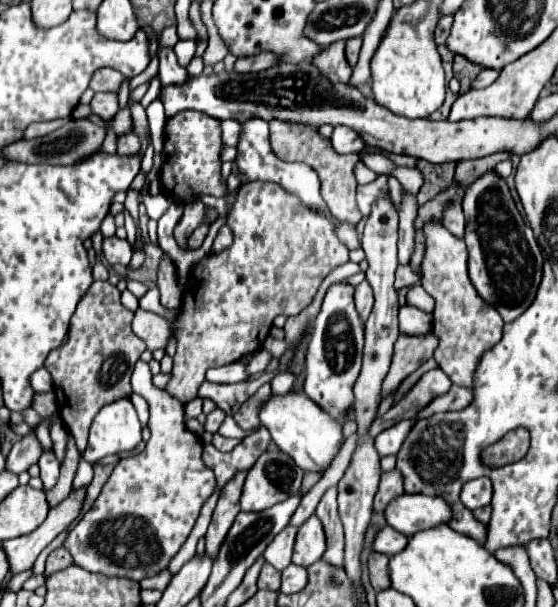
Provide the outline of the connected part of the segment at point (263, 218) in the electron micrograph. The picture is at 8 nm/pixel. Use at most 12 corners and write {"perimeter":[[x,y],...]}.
{"perimeter":[[243,183],[233,245],[193,267],[177,319],[169,395],[259,351],[349,249],[279,187]]}

